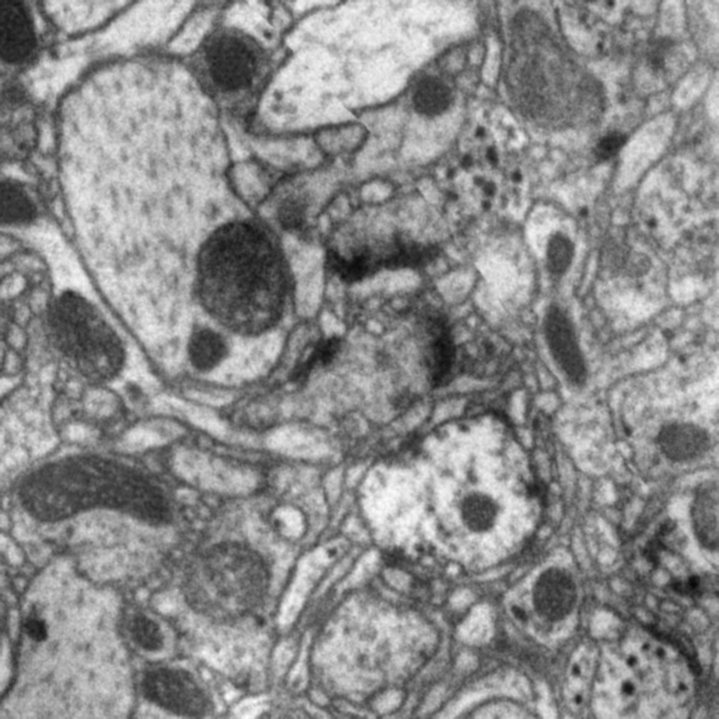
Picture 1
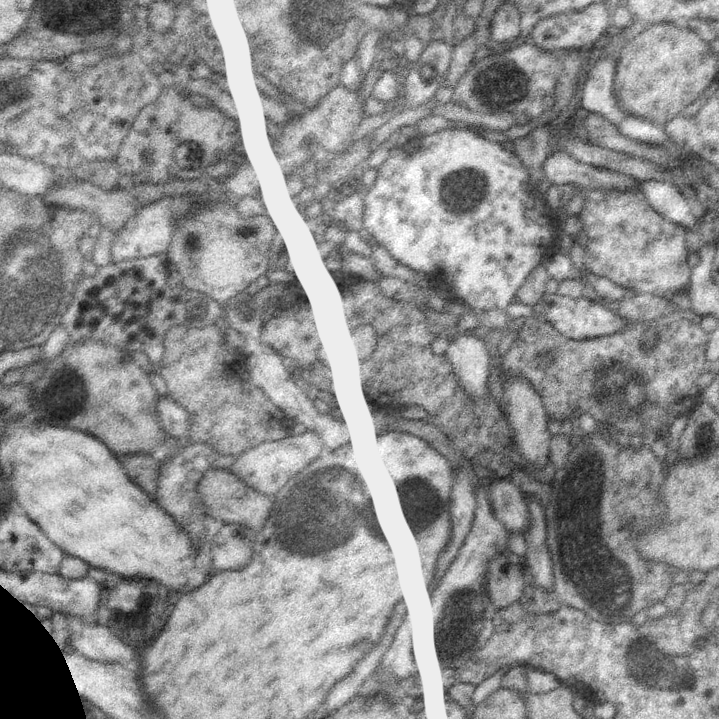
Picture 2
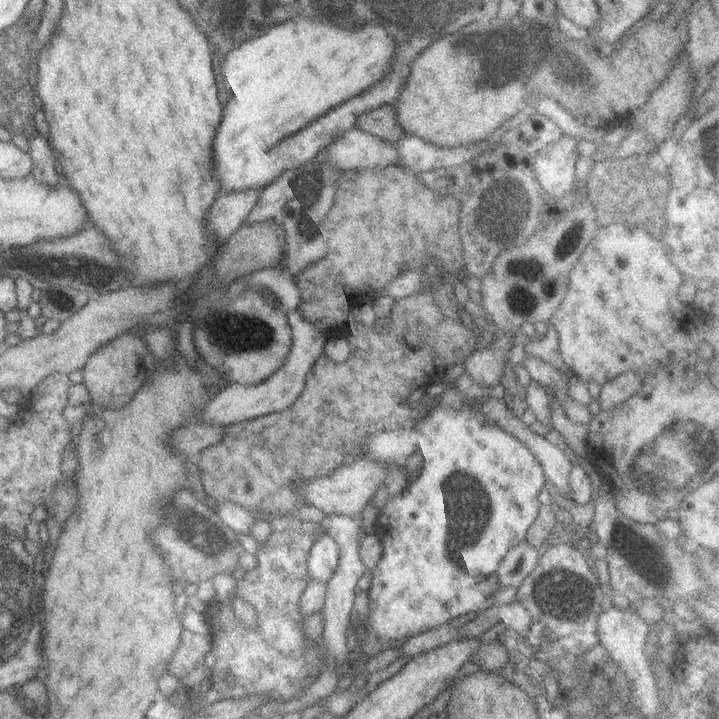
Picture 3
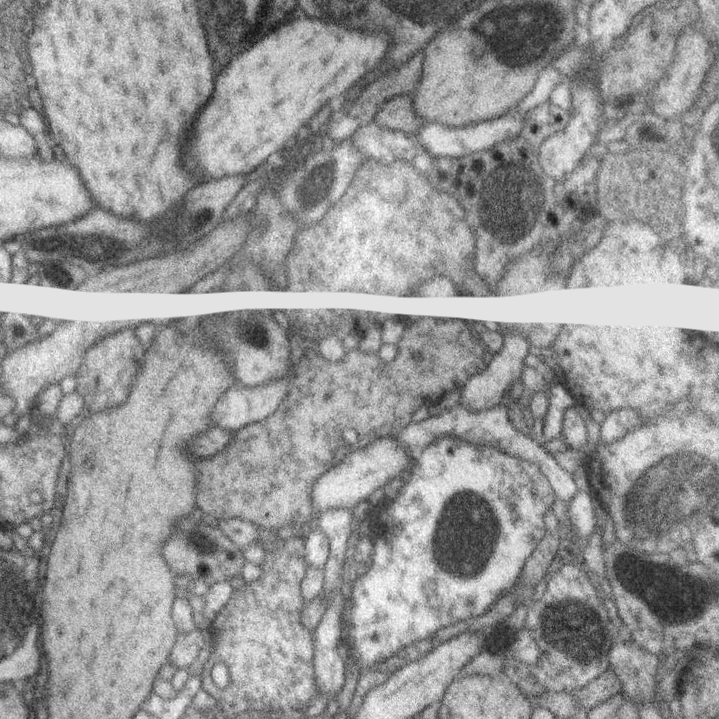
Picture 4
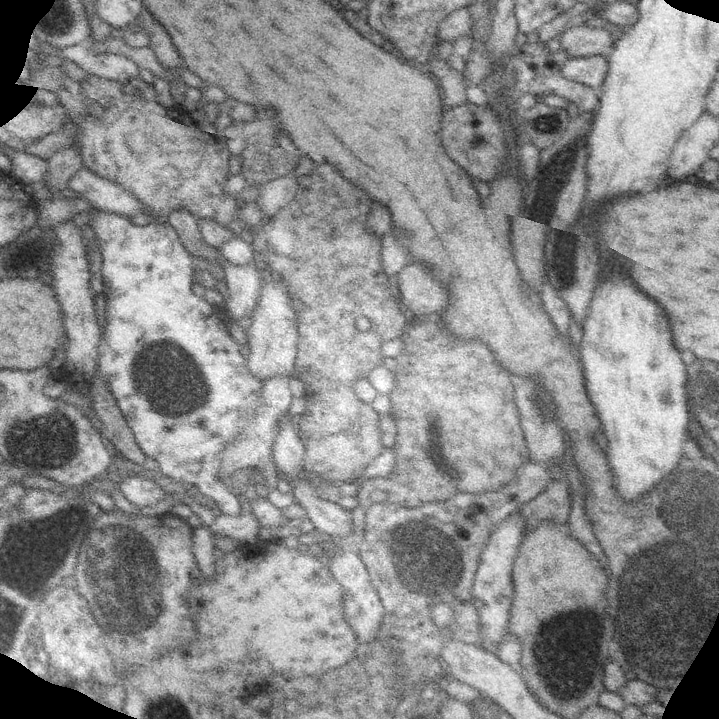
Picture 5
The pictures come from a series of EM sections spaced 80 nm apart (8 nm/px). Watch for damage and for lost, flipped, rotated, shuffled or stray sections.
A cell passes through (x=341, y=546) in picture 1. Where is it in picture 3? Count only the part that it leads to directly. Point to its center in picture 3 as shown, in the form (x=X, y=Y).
(x=323, y=557)

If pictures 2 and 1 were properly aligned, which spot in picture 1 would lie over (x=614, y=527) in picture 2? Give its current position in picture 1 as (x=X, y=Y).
(x=108, y=521)

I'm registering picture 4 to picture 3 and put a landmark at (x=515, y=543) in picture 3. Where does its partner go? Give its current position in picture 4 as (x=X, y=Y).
(x=520, y=565)

